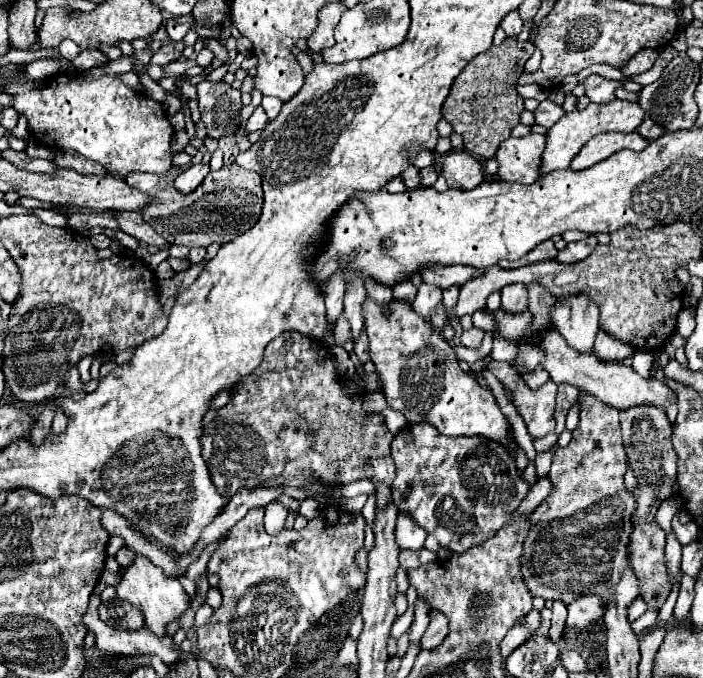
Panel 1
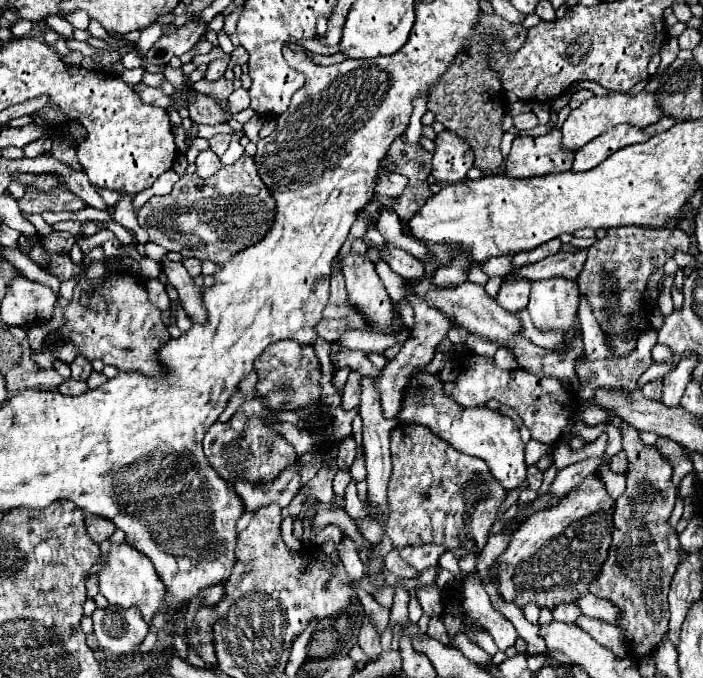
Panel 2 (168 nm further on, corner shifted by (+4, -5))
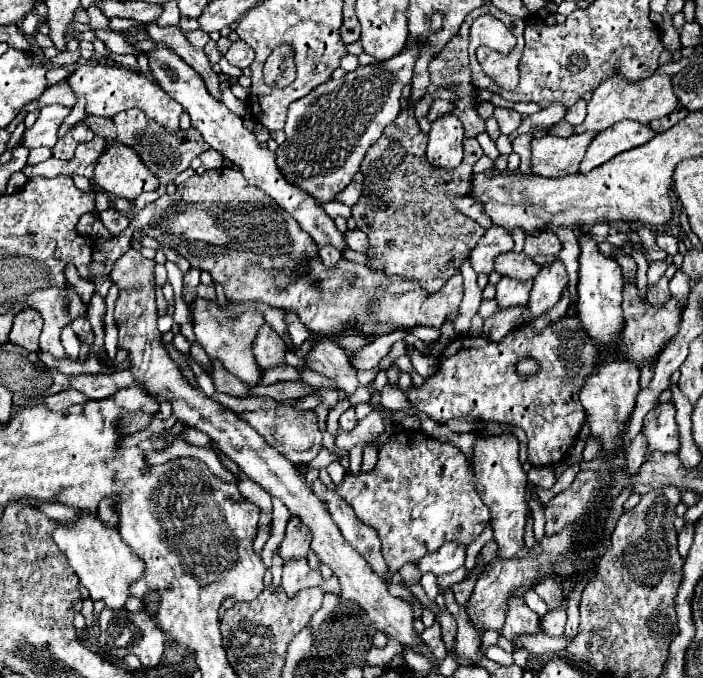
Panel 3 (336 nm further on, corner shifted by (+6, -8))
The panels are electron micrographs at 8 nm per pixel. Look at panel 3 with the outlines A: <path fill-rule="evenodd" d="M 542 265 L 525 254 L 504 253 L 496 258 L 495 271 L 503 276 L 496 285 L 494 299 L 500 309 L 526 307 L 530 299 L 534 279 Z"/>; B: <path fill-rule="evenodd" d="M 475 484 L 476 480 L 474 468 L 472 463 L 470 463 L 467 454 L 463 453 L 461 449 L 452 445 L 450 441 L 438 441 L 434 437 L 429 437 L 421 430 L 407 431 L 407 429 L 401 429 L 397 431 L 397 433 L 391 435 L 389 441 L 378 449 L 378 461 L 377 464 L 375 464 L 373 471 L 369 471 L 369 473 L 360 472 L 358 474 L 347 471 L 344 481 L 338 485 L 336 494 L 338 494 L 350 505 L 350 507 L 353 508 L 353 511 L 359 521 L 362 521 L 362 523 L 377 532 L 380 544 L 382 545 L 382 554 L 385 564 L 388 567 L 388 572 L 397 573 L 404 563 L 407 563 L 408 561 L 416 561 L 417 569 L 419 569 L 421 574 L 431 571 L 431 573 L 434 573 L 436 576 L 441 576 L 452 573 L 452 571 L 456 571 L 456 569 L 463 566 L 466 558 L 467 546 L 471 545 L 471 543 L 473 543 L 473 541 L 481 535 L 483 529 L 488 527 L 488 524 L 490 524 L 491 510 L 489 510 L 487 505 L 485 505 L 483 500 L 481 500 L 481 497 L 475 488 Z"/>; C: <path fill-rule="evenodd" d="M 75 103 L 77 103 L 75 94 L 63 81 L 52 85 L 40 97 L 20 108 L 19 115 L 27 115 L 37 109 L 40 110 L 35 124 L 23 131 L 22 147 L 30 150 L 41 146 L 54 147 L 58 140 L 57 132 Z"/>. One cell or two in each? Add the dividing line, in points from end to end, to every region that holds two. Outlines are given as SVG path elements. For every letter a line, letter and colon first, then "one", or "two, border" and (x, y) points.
A: two, border (503, 276), (511, 276), (519, 280), (533, 280)
B: two, border (466, 546), (448, 540), (434, 551), (427, 552), (421, 556), (417, 561)
C: two, border (70, 108), (63, 104), (54, 103), (40, 110)

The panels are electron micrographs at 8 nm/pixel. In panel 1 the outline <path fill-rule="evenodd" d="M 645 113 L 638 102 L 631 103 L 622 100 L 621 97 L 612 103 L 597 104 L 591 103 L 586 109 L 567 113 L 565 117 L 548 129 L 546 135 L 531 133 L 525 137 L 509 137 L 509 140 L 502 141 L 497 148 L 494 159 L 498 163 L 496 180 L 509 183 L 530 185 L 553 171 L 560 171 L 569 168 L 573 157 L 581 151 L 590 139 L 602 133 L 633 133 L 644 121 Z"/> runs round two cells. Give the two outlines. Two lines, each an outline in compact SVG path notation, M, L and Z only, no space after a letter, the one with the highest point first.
M621 97L612 103L597 104L592 102L586 109L581 111L575 109L575 111L567 113L556 125L548 129L541 164L538 166L538 174L545 176L553 171L569 168L573 157L596 135L609 132L633 133L644 121L644 116L643 108L638 102L631 103L622 100Z
M531 133L525 137L509 137L509 140L502 141L497 148L494 159L498 163L496 180L509 183L530 185L539 179L538 166L541 164L541 156L545 149L546 135Z

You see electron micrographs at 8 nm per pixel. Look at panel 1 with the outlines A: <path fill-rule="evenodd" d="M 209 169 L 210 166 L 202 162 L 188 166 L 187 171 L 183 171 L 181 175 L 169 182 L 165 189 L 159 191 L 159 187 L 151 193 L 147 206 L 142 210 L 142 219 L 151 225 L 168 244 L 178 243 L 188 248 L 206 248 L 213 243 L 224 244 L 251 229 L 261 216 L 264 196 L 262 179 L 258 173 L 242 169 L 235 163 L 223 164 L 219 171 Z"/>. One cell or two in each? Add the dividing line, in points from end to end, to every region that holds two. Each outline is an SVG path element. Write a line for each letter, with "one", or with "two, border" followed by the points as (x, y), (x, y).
A: two, border (210, 171), (190, 192), (183, 193), (178, 191), (172, 182)

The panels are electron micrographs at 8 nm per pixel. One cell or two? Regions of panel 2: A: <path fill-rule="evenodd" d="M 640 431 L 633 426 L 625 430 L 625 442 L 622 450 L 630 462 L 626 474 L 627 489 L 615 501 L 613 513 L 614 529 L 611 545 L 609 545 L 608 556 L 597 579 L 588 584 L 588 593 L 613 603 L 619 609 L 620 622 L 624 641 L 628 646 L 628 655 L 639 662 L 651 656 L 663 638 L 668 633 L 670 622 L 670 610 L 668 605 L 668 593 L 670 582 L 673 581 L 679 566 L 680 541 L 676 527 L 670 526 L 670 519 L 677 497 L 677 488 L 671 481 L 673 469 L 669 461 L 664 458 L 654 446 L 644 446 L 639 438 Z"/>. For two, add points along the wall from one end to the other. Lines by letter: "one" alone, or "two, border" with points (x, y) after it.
A: one

